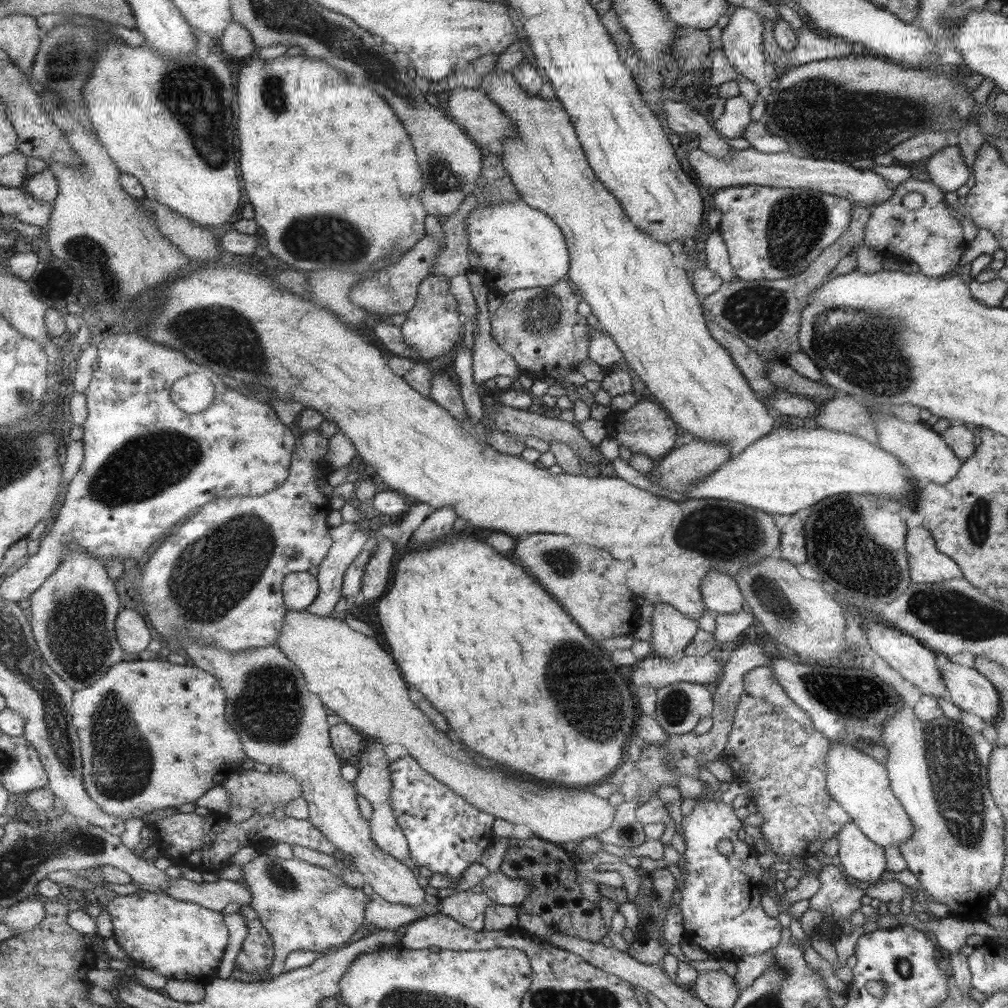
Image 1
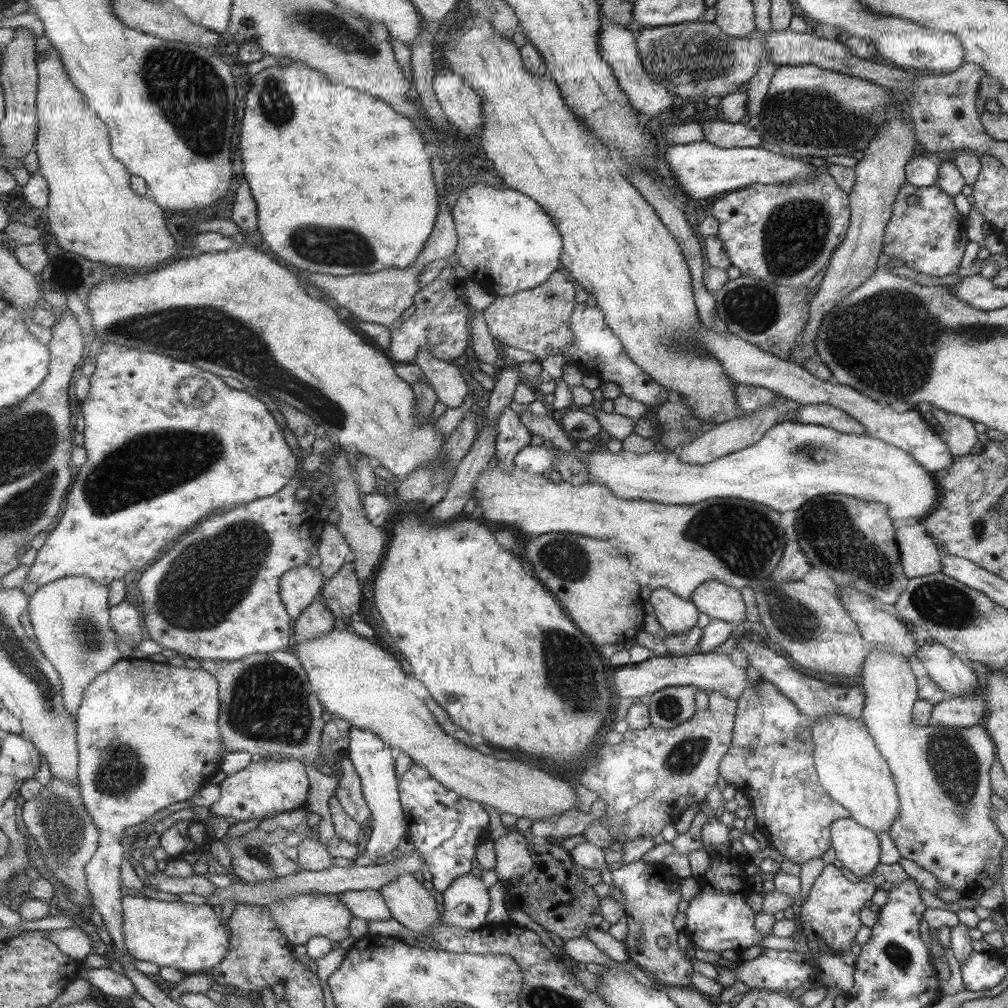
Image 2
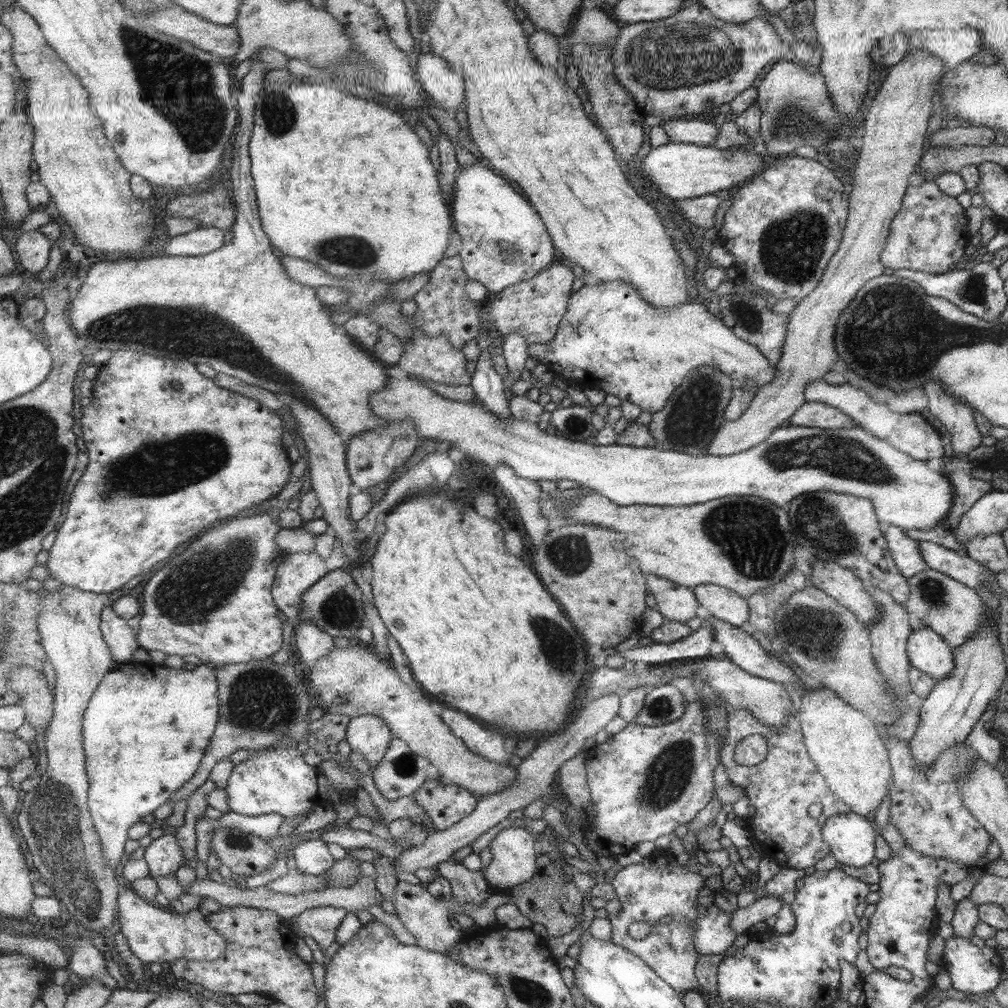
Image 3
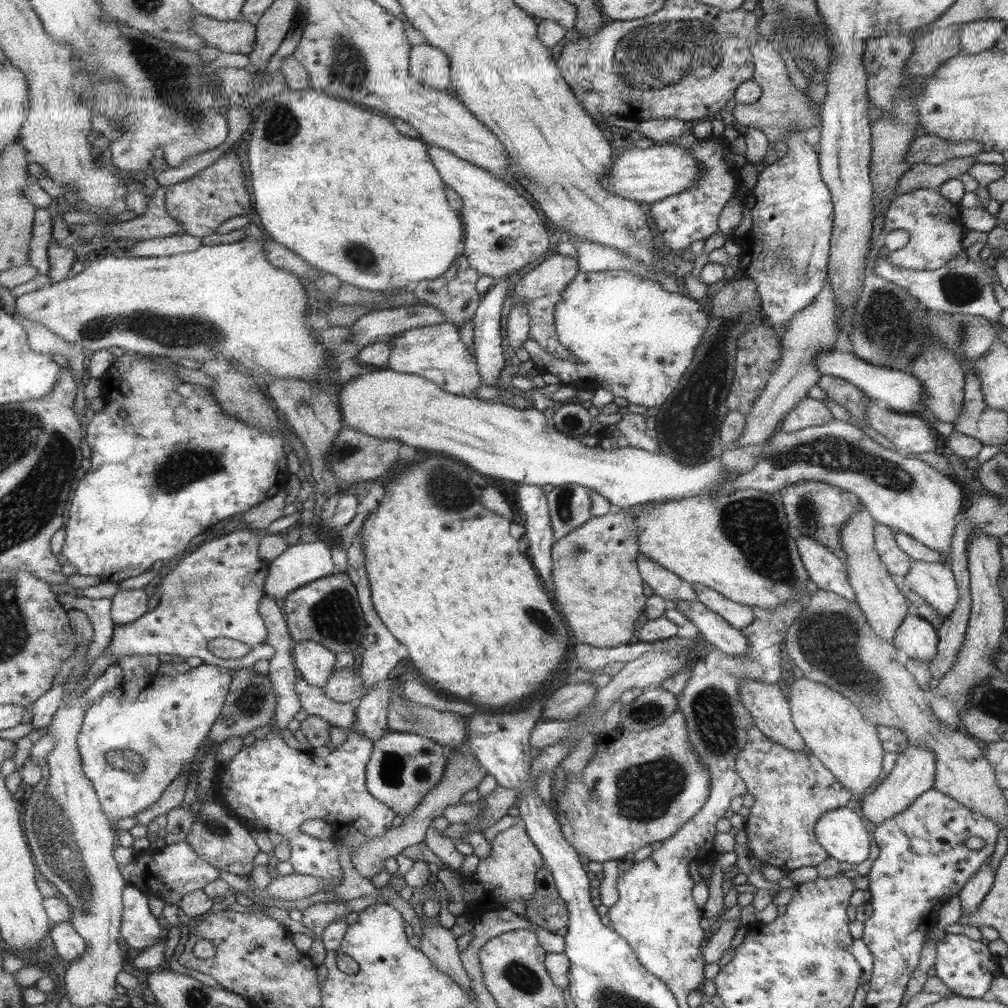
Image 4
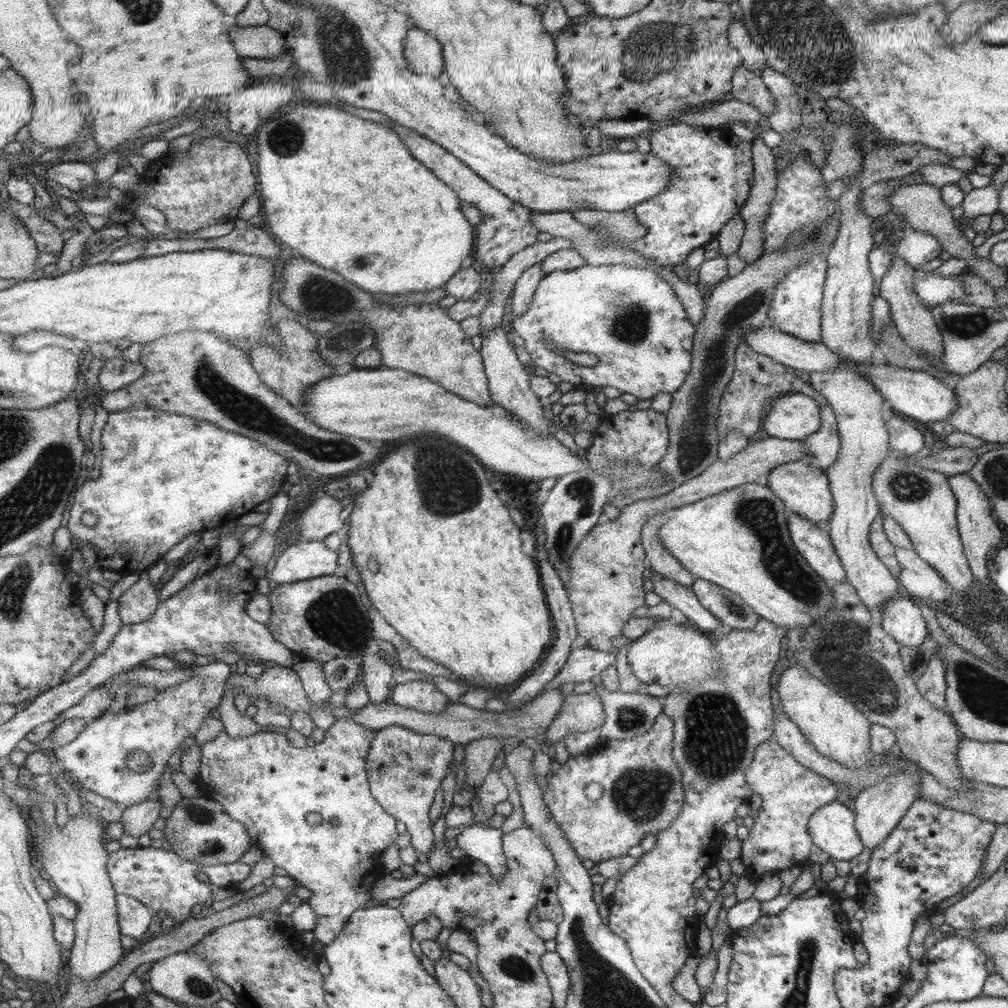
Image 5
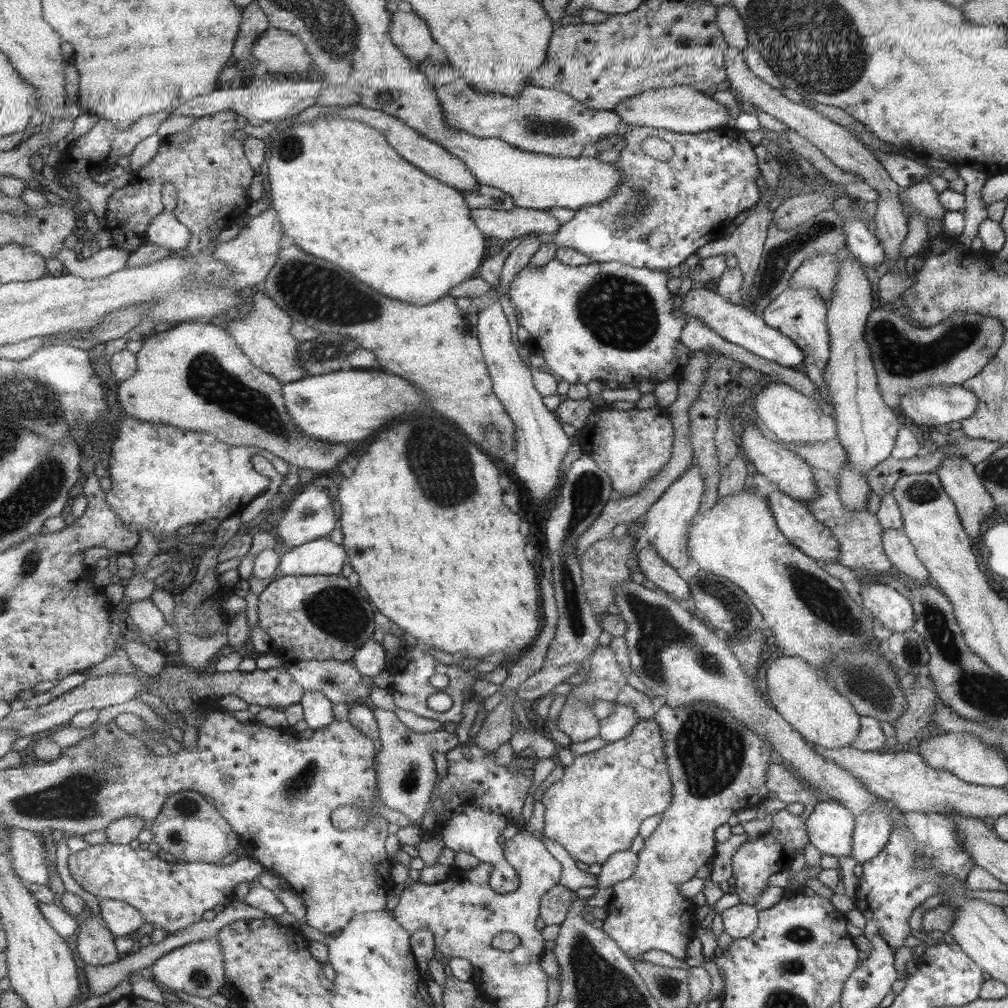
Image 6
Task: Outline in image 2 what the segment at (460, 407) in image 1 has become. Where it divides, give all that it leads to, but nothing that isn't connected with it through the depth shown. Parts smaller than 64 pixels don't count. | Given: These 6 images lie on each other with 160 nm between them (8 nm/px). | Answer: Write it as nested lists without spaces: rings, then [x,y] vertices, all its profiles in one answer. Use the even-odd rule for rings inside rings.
[[[419,347],[415,353],[415,358],[411,360],[411,363],[418,366],[421,372],[424,374],[427,384],[434,389],[434,393],[437,395],[438,402],[445,406],[445,409],[458,408],[461,406],[463,399],[468,394],[468,388],[465,385],[465,381],[461,377],[461,373],[455,365],[436,359],[429,351],[425,348]]]

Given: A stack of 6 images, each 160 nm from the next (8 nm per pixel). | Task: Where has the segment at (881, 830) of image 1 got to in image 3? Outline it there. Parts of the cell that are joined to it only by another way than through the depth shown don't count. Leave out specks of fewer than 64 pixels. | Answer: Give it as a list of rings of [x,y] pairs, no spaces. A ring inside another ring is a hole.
[[[825,688],[806,691],[800,701],[801,704],[796,710],[795,717],[800,723],[802,735],[805,736],[805,748],[814,761],[814,765],[821,772],[826,785],[850,807],[849,811],[862,814],[863,817],[869,816],[871,812],[875,812],[884,794],[889,792],[887,781],[893,772],[890,769],[885,743],[873,719],[866,716],[863,710],[855,709],[844,699],[840,699],[834,691]]]

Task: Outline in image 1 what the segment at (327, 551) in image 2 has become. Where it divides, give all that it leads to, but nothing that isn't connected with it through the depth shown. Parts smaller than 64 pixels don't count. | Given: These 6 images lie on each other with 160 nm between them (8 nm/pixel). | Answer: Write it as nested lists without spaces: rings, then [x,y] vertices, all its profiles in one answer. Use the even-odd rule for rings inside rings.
[[[340,524],[331,527],[332,545],[323,560],[318,564],[318,594],[314,603],[307,606],[307,613],[319,617],[332,617],[334,606],[340,598],[342,578],[349,563],[361,550],[368,539],[355,524]]]

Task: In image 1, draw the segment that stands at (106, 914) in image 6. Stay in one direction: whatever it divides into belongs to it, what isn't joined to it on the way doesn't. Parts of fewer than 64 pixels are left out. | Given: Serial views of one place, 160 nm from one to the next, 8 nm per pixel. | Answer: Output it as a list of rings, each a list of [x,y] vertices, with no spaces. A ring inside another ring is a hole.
[[[141,890],[129,895],[106,899],[106,910],[113,922],[113,936],[127,951],[127,954],[138,962],[137,966],[152,970],[167,980],[191,981],[205,986],[219,978],[217,975],[219,964],[229,944],[229,930],[227,930],[223,912],[209,910],[199,903],[182,901],[163,895],[163,893],[159,895]]]

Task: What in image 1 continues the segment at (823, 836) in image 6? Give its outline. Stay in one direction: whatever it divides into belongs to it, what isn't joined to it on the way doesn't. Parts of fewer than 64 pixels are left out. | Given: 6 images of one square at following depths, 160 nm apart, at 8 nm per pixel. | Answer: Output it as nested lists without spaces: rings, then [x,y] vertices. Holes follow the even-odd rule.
[[[851,821],[837,832],[839,867],[849,881],[875,883],[885,870],[883,848],[871,842]]]

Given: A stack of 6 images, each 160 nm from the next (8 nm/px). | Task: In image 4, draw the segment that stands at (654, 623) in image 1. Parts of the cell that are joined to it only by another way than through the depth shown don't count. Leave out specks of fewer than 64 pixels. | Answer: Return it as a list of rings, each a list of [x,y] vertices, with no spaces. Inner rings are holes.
[[[642,552],[638,556],[638,567],[642,573],[643,582],[650,586],[657,596],[670,606],[674,602],[695,602],[693,584],[685,582],[669,569],[664,569],[659,563],[653,562],[649,555]]]

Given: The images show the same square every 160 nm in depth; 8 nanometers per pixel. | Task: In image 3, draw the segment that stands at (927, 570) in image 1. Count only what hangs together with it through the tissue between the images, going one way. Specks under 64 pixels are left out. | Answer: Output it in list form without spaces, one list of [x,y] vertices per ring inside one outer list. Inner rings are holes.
[[[889,525],[883,535],[894,565],[907,579],[927,568],[919,551],[918,541],[905,536],[897,526]]]

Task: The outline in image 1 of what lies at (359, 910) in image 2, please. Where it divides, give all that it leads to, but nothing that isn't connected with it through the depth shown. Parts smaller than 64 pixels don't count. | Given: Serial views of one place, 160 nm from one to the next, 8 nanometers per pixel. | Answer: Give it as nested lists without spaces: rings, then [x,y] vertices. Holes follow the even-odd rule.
[[[364,885],[361,890],[368,898],[365,906],[367,924],[373,924],[375,930],[396,930],[398,926],[438,912],[438,904],[435,906],[424,902],[419,907],[389,904],[368,885]]]

